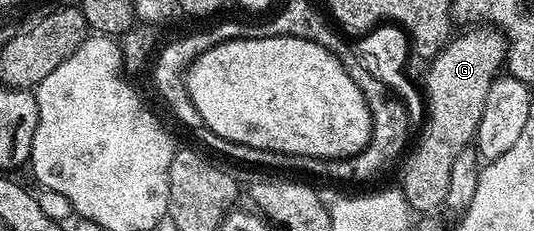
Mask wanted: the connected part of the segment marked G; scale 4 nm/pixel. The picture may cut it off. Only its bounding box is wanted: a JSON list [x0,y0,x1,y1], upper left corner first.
[401,24,508,214]

